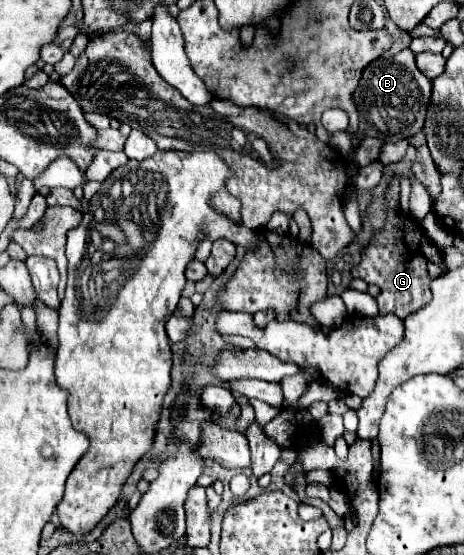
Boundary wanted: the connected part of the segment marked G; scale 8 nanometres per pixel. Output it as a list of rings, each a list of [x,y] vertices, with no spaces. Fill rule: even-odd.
[[[398,180],[392,182],[388,190],[388,202],[390,202],[390,212],[388,212],[388,222],[386,228],[374,236],[370,242],[368,250],[362,256],[362,262],[358,266],[352,266],[352,276],[362,278],[368,284],[378,284],[380,286],[380,296],[376,298],[380,314],[396,314],[400,320],[406,316],[418,312],[428,304],[432,298],[430,294],[430,278],[436,278],[446,272],[446,264],[442,260],[440,248],[428,240],[424,234],[422,226],[414,218],[406,218],[398,206],[398,192],[400,184]],[[432,270],[432,274],[428,272]]]

